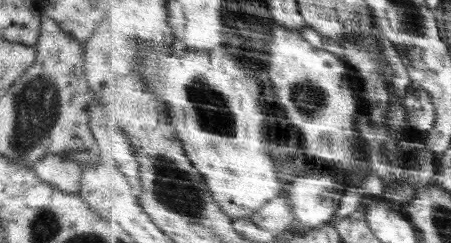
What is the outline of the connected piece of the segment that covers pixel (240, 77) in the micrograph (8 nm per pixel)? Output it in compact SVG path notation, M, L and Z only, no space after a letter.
M149 50L145 56L147 57L147 66L143 68L143 75L145 75L145 79L149 84L153 84L153 86L149 86L155 90L155 92L161 92L159 97L161 100L167 101L169 105L171 105L171 123L173 123L173 127L177 129L177 133L179 133L179 137L183 139L183 145L185 145L185 149L187 149L187 155L191 157L193 161L193 165L205 175L205 179L209 183L209 190L213 191L213 197L217 200L221 200L221 204L223 204L223 208L225 208L225 213L229 213L233 220L237 220L238 218L251 218L255 212L259 212L265 204L269 204L271 200L275 200L275 198L279 198L279 196L285 196L285 192L287 192L287 186L283 184L283 180L279 178L279 174L277 174L277 160L273 158L273 154L271 154L271 150L269 150L269 146L267 146L267 116L263 114L263 110L261 110L261 98L263 98L263 84L261 84L261 80L257 78L257 76L249 76L247 73L247 69L245 69L245 64L239 60L239 56L235 56L235 54L225 54L225 52L221 52L221 50L208 50L208 51L199 51L199 50L186 50L175 52L173 54L159 54L159 52L153 52L153 50Z

